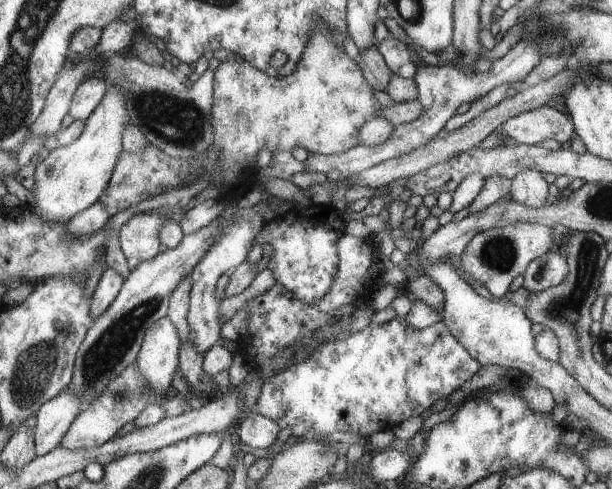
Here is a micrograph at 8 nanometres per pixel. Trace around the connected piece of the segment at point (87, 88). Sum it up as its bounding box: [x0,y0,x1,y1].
[69,75,109,121]

